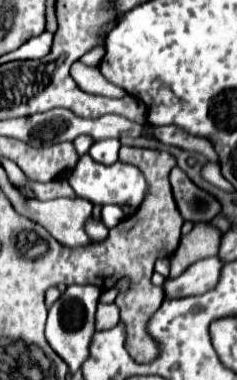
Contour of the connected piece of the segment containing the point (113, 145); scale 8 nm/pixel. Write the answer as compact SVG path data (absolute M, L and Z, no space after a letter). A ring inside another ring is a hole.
M109 138L109 140L97 140L93 142L93 146L89 148L89 156L95 162L101 164L115 164L117 162L117 154L119 154L119 140L117 138Z

